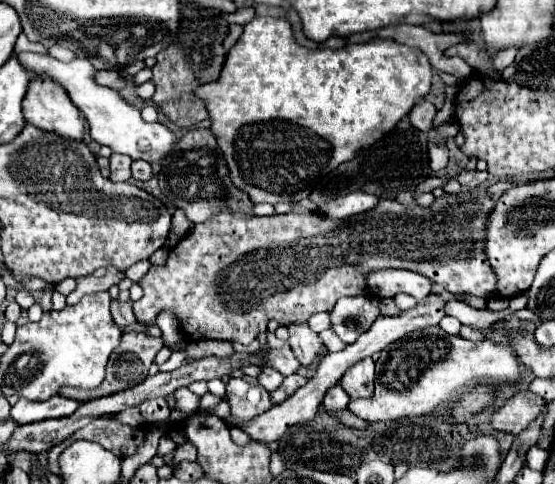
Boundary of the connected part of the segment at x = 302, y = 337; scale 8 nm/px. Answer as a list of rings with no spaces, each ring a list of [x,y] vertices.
[[[293,322],[287,324],[289,330],[289,344],[303,366],[309,366],[313,358],[323,350],[321,338],[309,328],[307,322]]]

